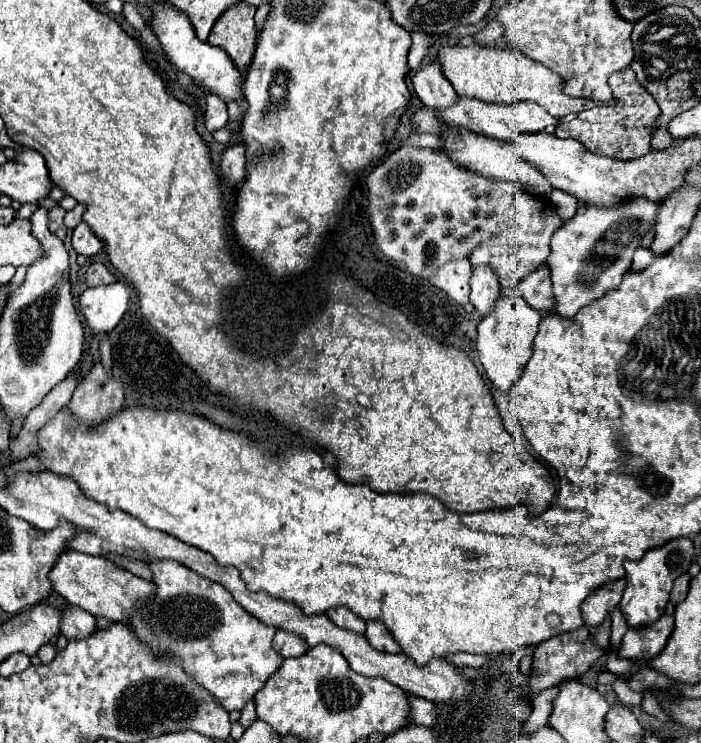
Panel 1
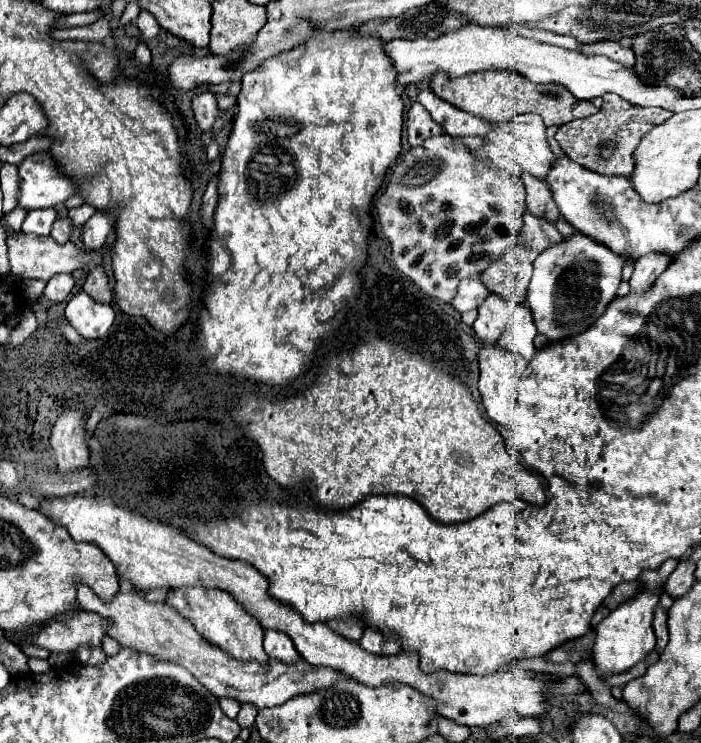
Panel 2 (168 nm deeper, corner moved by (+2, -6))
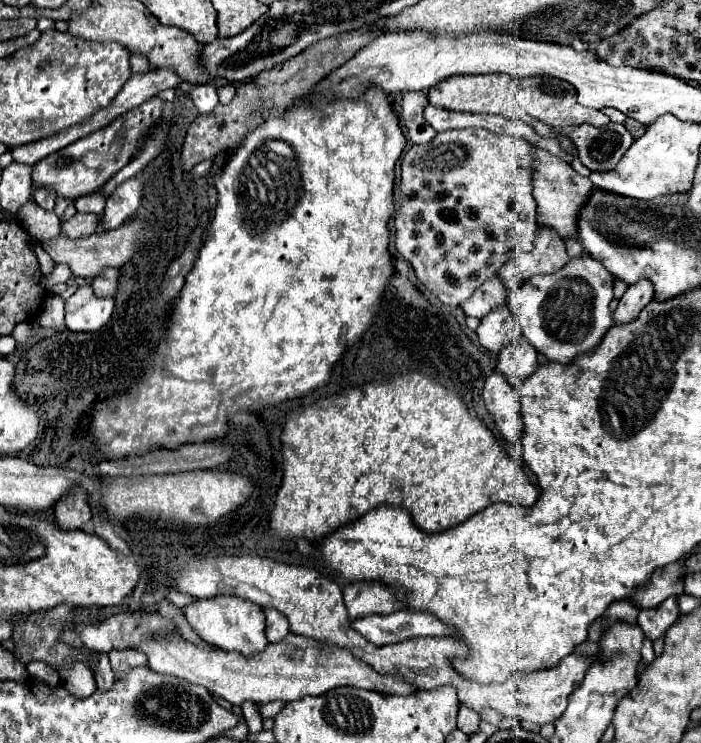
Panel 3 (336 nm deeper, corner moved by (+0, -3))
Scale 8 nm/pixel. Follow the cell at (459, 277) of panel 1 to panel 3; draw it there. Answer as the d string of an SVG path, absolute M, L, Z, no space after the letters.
M491 277L487 279L483 285L479 285L475 289L475 293L461 303L461 309L465 311L467 317L477 317L481 319L483 315L487 315L495 305L501 305L503 301L507 301L507 289L505 285L499 281L499 277Z

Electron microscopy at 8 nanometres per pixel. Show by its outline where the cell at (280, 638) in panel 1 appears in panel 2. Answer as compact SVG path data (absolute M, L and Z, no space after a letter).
M265 630L263 648L271 658L277 658L283 662L293 662L299 658L299 652L295 650L289 636L285 636L283 632L277 632L277 630Z

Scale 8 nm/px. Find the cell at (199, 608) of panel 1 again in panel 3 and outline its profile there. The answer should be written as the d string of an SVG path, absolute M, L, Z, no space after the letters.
M221 595L221 597L209 597L209 599L195 599L183 609L191 629L207 643L225 649L225 651L239 651L243 655L253 655L257 651L263 651L269 641L265 637L265 613L259 605L233 597L233 595Z

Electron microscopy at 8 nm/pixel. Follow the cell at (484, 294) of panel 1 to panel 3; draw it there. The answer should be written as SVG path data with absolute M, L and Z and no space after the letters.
M507 303L491 309L491 313L487 313L481 319L475 333L479 337L479 343L489 351L503 349L503 345L515 343L515 339L521 337L521 329L519 329L515 317L511 317Z

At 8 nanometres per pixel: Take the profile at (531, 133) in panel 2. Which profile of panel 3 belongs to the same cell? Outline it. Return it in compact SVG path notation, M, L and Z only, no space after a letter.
M531 145L535 161L533 161L533 197L537 201L537 211L541 215L541 225L551 225L553 229L559 229L559 235L565 237L577 237L577 215L581 209L581 203L587 201L591 195L591 181L583 175L579 175L569 163L565 163L561 157Z

